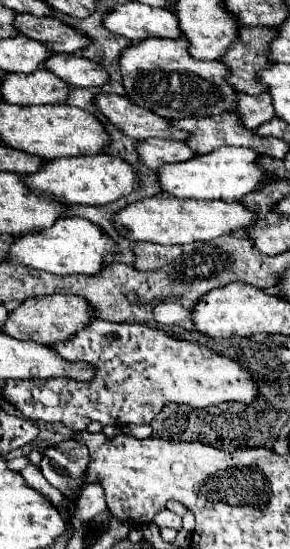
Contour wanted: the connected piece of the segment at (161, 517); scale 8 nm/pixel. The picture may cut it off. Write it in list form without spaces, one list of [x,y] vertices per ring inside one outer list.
[[[162,510],[162,512],[158,512],[156,518],[154,518],[152,522],[154,522],[156,526],[160,526],[160,528],[176,528],[176,530],[182,528],[182,518],[176,516],[176,514],[170,512],[170,510]]]

